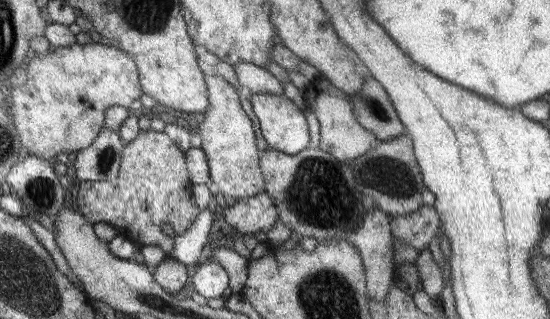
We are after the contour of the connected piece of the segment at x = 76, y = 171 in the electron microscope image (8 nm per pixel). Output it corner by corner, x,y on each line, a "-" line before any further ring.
103,127
88,147
76,152
70,168
73,179
96,181
115,178
122,148
118,133

